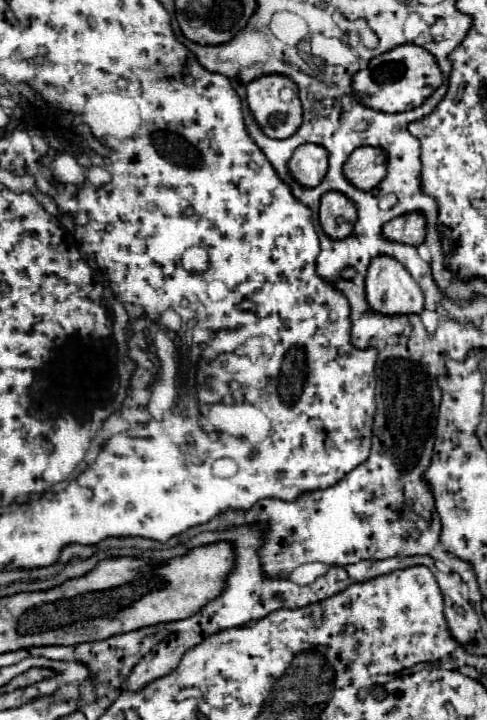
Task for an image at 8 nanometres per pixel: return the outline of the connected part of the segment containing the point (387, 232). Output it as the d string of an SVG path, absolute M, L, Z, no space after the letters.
M410 213L410 215L388 221L382 229L382 237L386 241L418 247L424 241L424 227L426 227L424 217L420 213Z

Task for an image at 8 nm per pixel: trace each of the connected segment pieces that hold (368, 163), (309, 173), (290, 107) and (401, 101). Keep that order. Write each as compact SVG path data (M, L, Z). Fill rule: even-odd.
M358 147L344 163L344 177L360 191L374 189L386 173L386 153L376 147Z
M300 145L290 163L288 171L290 175L302 185L302 187L316 187L324 179L328 169L328 153L320 145Z
M266 75L254 79L248 85L248 107L252 117L260 125L266 137L270 139L286 139L298 131L302 125L302 107L300 99L282 101L280 91L290 87L296 91L296 85L284 75Z
M406 43L394 47L378 57L374 57L366 69L360 69L352 75L352 95L366 107L372 107L382 113L400 113L422 105L422 101L442 83L442 73L434 57L414 45ZM364 95L364 97L362 97Z

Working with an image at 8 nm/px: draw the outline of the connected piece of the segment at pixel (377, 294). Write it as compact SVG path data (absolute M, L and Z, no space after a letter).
M374 257L366 275L366 299L376 313L384 315L420 315L424 309L424 295L404 265L392 257Z

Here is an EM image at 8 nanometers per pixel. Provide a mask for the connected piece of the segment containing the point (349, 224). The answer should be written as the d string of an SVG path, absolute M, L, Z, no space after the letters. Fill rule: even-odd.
M326 193L320 203L318 221L330 239L346 239L356 223L356 207L342 193Z

